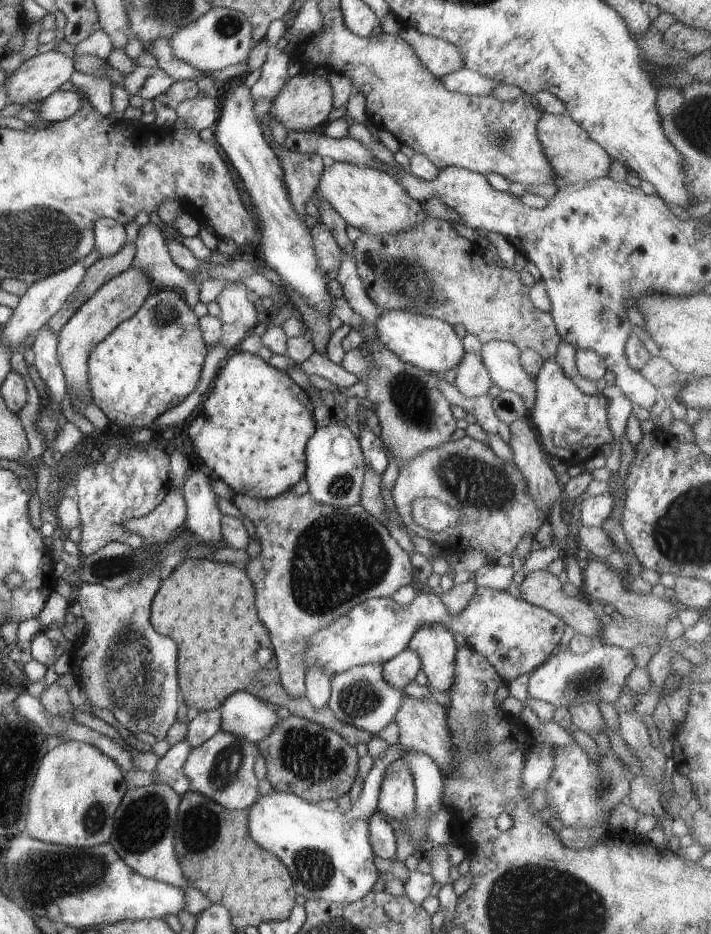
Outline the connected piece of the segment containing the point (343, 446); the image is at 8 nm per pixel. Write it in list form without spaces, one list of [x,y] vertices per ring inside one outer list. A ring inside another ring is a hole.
[[[334,420],[326,426],[318,427],[310,436],[305,449],[306,473],[311,496],[324,505],[350,507],[361,502],[366,463],[359,438],[352,434],[348,426]]]

